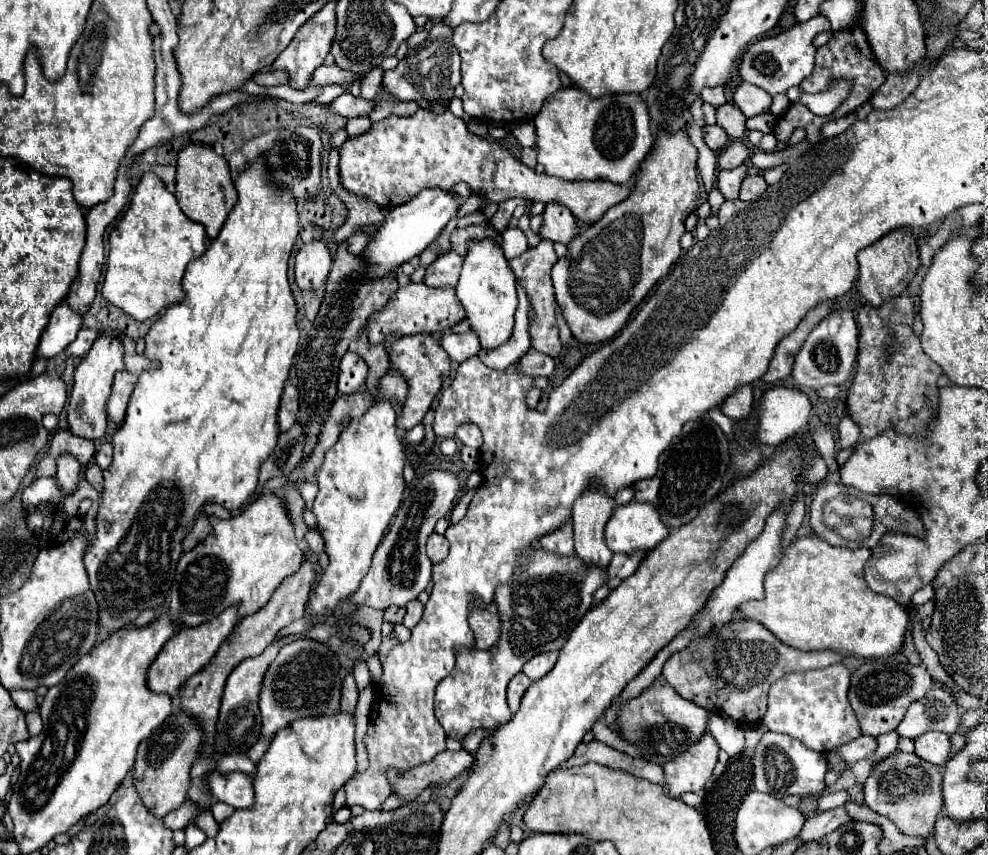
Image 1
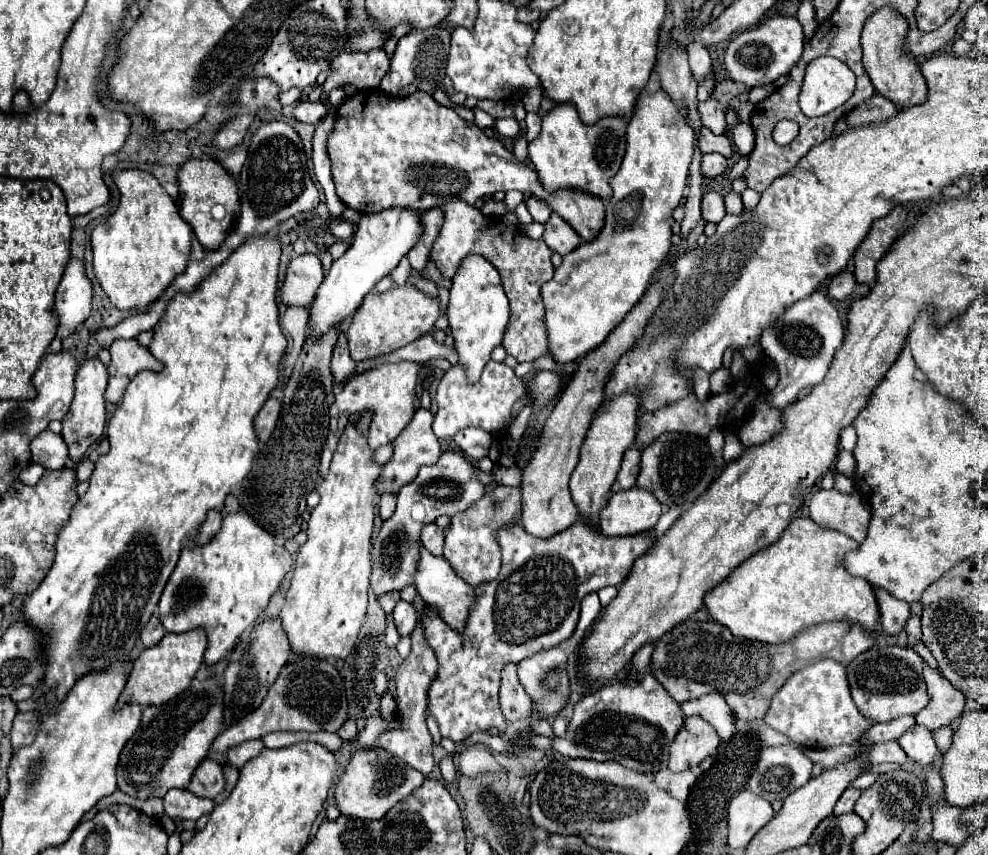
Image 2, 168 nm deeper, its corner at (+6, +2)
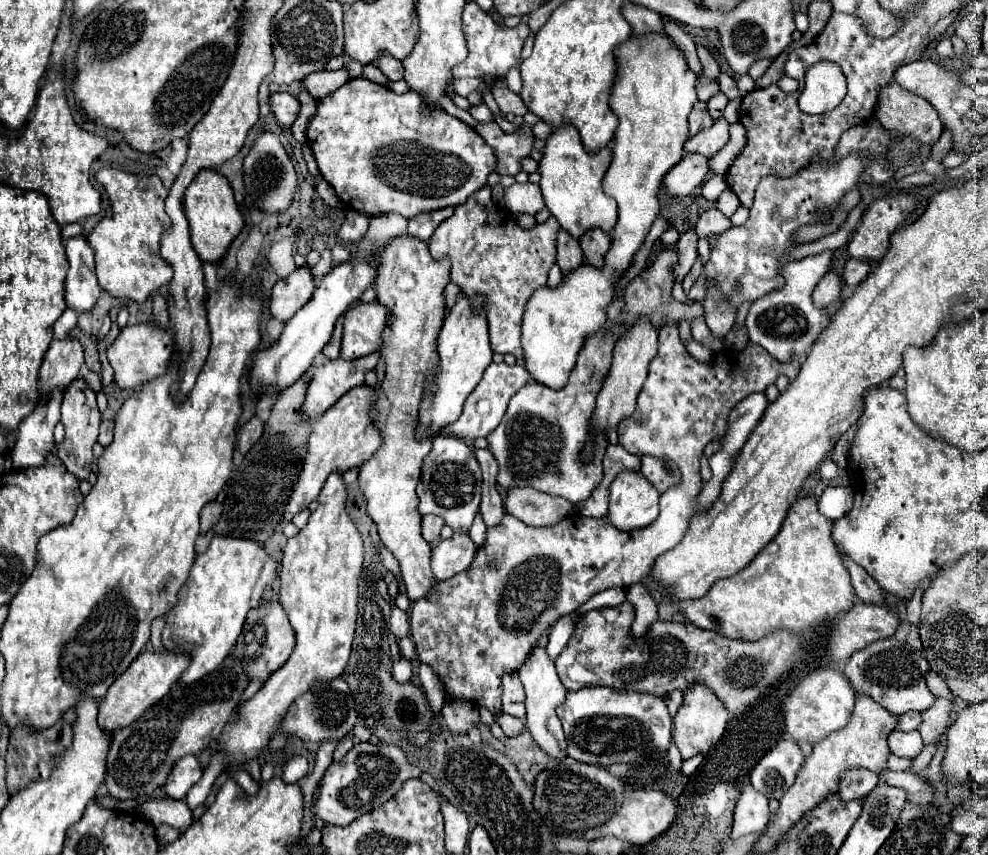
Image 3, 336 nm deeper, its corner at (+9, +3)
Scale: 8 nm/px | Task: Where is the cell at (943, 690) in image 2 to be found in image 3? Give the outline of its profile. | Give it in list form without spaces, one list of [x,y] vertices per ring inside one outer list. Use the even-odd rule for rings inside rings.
[[[937,698],[935,704],[923,712],[923,722],[919,726],[923,744],[937,744],[939,736],[945,732],[945,728],[949,726],[949,712],[953,708],[953,702],[945,700],[945,698]]]

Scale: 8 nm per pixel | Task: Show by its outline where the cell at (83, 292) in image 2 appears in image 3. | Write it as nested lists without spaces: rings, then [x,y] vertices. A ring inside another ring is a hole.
[[[73,236],[65,242],[69,272],[65,280],[65,300],[77,312],[93,308],[101,294],[101,286],[93,270],[93,248],[85,236]]]

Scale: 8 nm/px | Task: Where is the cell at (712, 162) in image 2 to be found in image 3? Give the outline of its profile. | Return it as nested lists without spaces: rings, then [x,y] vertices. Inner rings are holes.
[[[685,154],[683,162],[679,166],[671,168],[667,172],[667,178],[663,178],[663,188],[671,196],[689,196],[693,194],[705,180],[709,168],[707,168],[707,158],[699,154]]]

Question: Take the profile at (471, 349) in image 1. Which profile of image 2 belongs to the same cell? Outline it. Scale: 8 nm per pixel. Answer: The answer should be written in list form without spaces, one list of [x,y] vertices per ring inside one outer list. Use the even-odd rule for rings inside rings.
[[[422,335],[420,339],[412,341],[406,347],[400,347],[388,355],[380,355],[378,359],[370,359],[366,363],[358,363],[356,373],[366,371],[378,363],[388,363],[388,361],[418,361],[424,363],[428,359],[448,359],[452,365],[458,363],[458,353],[454,351],[454,347],[448,347],[446,343],[438,343],[432,335]]]

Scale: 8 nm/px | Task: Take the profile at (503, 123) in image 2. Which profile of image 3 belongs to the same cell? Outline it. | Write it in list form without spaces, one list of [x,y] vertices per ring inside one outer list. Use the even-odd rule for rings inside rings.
[[[481,102],[481,104],[477,104],[477,106],[469,106],[469,114],[477,120],[477,122],[491,122],[493,120],[493,114],[491,114],[491,110]]]

